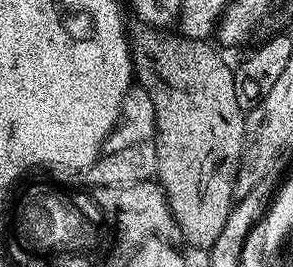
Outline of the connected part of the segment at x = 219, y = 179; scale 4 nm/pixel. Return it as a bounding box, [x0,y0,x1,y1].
[129,26,245,250]

